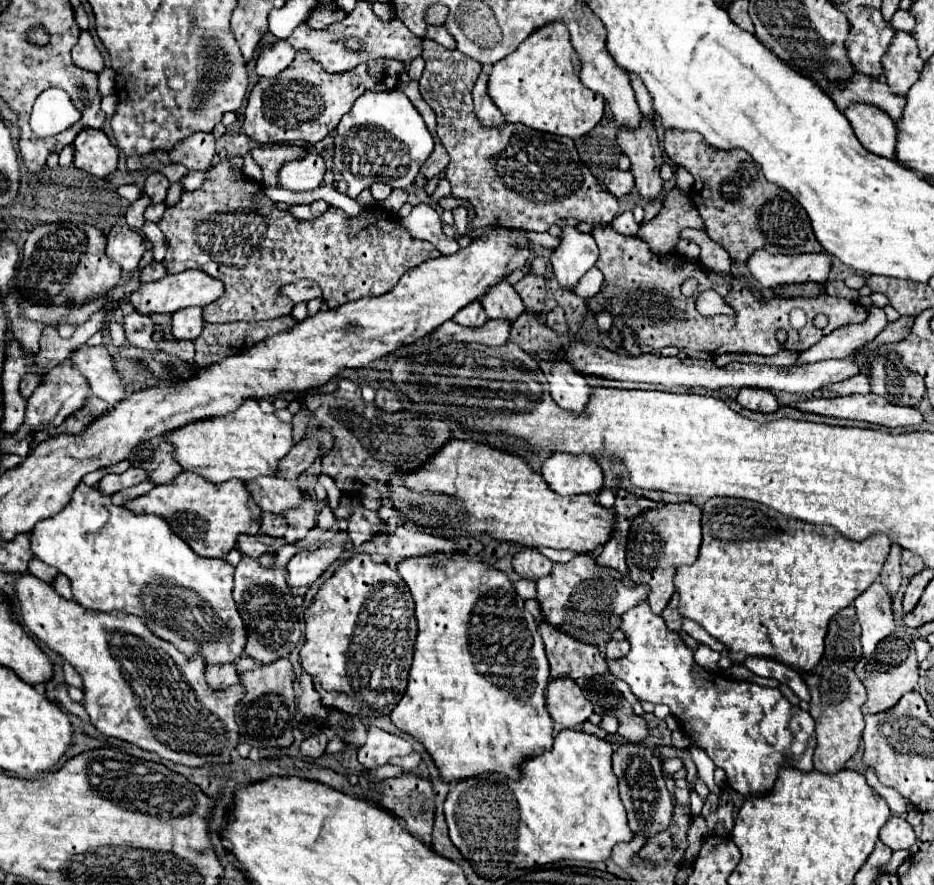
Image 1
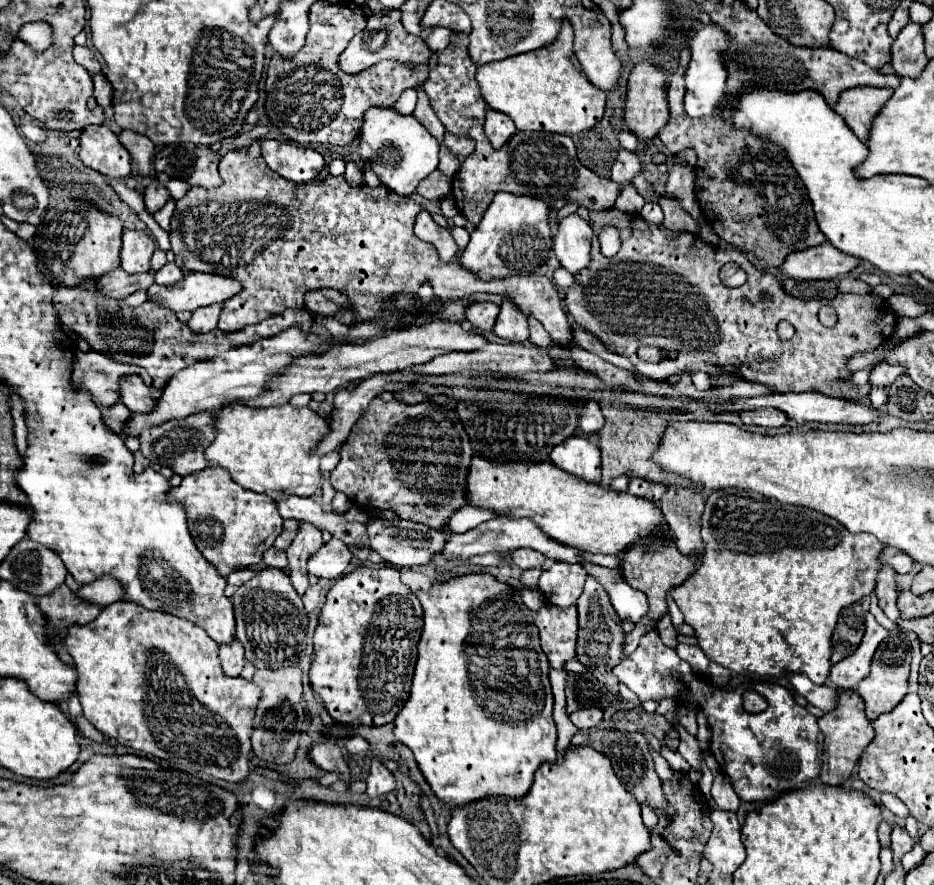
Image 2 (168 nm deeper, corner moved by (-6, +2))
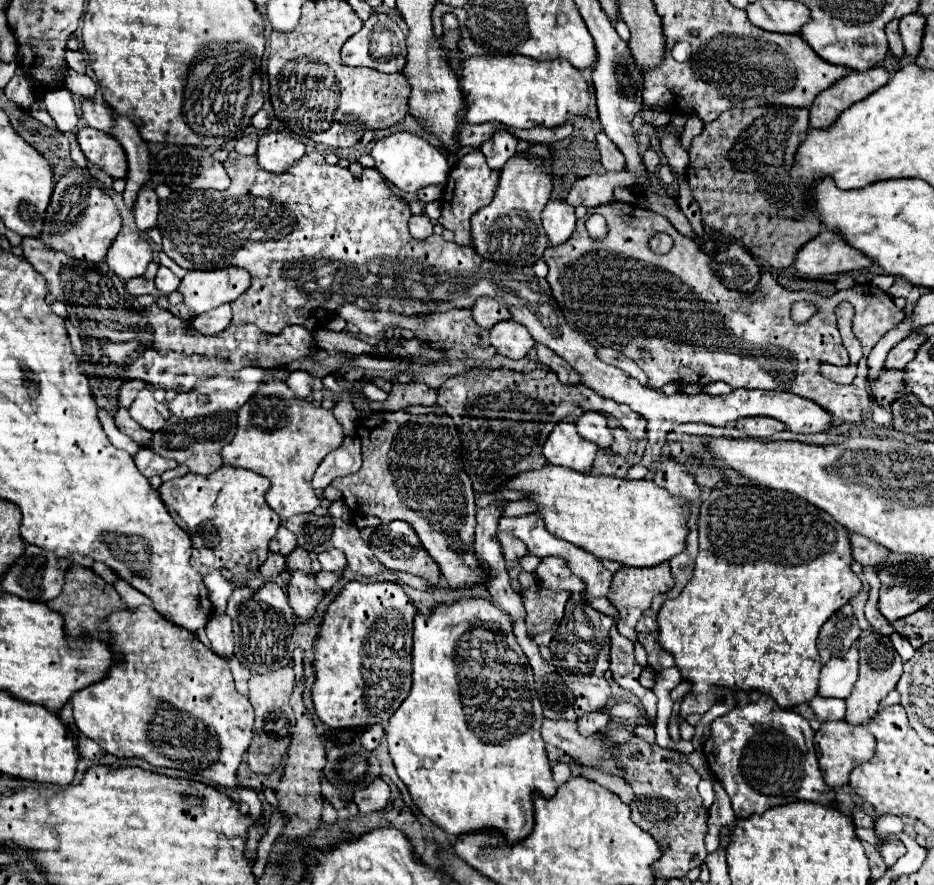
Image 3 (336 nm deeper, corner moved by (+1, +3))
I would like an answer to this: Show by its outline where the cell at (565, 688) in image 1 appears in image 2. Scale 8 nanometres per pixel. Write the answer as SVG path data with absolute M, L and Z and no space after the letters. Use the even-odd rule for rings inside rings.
M576 709L574 713L570 713L570 721L580 731L586 731L590 727L596 727L602 721L602 709Z

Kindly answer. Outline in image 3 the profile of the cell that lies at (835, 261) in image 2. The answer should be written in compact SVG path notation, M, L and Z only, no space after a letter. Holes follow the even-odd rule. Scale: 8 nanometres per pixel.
M823 230L819 236L809 240L797 260L795 270L803 276L815 278L825 274L839 274L839 272L851 272L869 268L873 260L869 260L863 252L849 246L841 234L833 230Z

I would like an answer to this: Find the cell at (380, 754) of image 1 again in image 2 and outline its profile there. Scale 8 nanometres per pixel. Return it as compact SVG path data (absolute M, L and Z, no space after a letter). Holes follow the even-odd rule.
M378 755L372 757L372 765L370 765L370 773L368 773L366 783L368 783L368 791L366 793L370 797L376 797L376 795L384 795L384 793L394 791L394 777L386 769L384 761Z

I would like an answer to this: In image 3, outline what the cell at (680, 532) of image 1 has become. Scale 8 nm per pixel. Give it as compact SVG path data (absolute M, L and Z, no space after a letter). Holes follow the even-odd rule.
M659 564L653 568L621 568L613 580L611 580L611 594L607 596L607 600L617 608L619 612L619 620L617 620L617 630L619 634L627 636L629 640L633 640L635 646L635 659L643 668L648 666L647 652L641 646L640 642L635 638L635 624L641 618L641 614L651 606L653 596L669 592L673 588L673 578L671 578L671 570L669 564Z

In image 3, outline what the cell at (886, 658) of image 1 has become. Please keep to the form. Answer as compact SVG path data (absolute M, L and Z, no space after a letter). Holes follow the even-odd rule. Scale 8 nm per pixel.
M871 632L871 634L863 634L859 638L859 678L853 686L853 692L851 696L845 700L847 702L847 716L845 720L849 724L865 724L869 722L875 714L877 714L877 708L879 708L879 702L895 688L895 684L899 682L901 674L903 674L903 662L897 654L897 650L893 648L891 640L877 634L877 632Z

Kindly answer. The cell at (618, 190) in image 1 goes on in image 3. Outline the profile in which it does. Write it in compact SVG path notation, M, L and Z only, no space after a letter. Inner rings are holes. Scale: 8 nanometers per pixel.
M597 134L597 148L601 152L601 164L605 166L605 170L609 172L619 172L625 168L625 156L621 154L621 150L603 134Z

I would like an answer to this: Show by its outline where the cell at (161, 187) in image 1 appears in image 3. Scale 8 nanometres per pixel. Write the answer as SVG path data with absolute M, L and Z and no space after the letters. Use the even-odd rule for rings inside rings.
M141 188L141 194L137 196L135 204L135 224L141 232L147 232L157 226L157 214L159 214L159 198L155 190L151 188Z

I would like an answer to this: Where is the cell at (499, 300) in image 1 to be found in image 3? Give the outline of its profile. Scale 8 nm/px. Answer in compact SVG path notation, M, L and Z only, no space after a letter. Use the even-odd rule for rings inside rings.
M505 320L491 328L491 344L501 356L519 360L533 350L535 340L531 338L529 330L523 324L515 320Z

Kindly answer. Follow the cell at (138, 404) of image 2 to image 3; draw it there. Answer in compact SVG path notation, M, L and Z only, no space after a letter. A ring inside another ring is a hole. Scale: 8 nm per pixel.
M147 388L141 390L141 396L133 402L129 414L149 432L159 432L165 426L165 422L171 418L171 414L167 414L167 404L157 402L153 398L153 392Z

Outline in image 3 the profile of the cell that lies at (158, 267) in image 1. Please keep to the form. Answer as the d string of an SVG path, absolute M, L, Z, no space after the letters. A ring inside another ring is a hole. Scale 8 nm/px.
M159 266L159 272L157 272L157 278L155 278L155 284L157 284L157 288L159 290L163 290L163 292L173 292L173 290L177 290L179 288L179 282L181 282L181 278L179 276L175 276L169 268L165 268L165 266Z

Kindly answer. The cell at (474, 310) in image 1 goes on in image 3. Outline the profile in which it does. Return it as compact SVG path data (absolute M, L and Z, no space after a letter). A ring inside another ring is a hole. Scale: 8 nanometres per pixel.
M485 296L475 302L473 318L477 320L477 324L481 324L481 328L493 328L501 320L511 320L511 314L509 314L507 306Z

